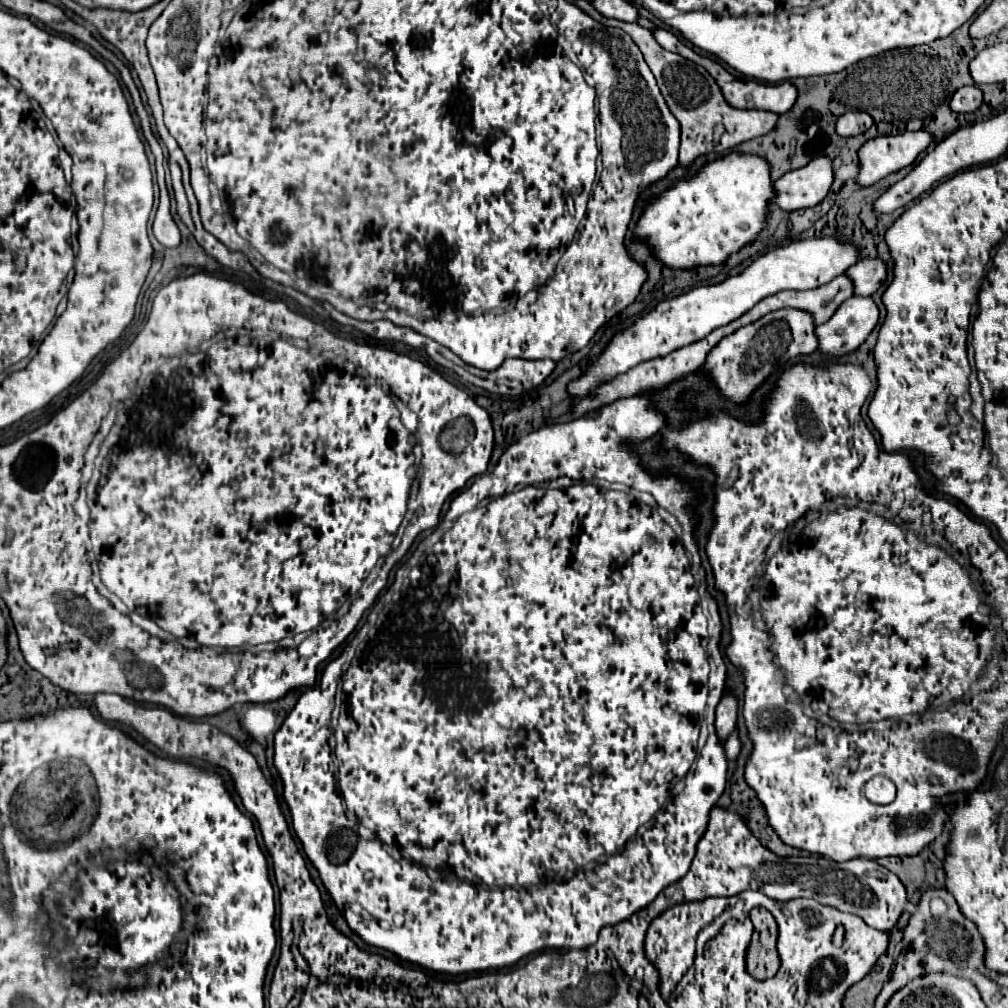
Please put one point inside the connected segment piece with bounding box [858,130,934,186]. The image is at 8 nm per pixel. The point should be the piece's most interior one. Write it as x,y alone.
881,156

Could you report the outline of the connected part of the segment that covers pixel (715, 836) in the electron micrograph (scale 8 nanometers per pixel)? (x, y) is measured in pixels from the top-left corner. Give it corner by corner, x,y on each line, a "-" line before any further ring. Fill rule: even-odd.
714,808
710,812
710,820
706,826
704,836
698,842
696,856
692,860
692,866
684,878
670,884
668,888
658,894
658,898
646,906
644,910
638,910
628,920
606,926
600,930
600,938
604,938
604,946
610,946
610,950
632,950
632,956
636,952
644,952
644,940
646,930
650,922
660,916
664,910
684,904
684,902
702,902
706,898
714,896
738,896
744,890
758,890
766,894
772,900
788,902
794,898
814,898
824,906
832,906
840,912
856,914
860,916
868,926
890,932
900,916
908,908
908,894
900,878
880,866
874,860
850,860
850,862
830,862
822,856
808,854
808,856
794,856
794,858
778,858
770,850
766,850
758,838
750,834
744,820
722,808

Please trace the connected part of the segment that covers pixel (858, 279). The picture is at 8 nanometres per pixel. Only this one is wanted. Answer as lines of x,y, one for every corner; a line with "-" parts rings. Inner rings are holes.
876,256
870,260
860,260
846,274
854,278
854,286
858,286
858,296
872,296
886,280
888,268
886,268
886,262

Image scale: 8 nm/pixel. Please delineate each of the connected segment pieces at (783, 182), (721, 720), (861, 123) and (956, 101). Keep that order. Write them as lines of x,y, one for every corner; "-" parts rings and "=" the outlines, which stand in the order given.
818,156
808,166
784,174
774,182
774,188
778,190
774,204
786,212
820,204
834,182
832,170
832,158
=
724,694
718,708
716,708
716,734
722,744
726,744
728,736
732,734
736,726
736,716
738,716
738,700
730,694
=
846,112
838,118
838,134
840,136
858,136
864,134
874,124
872,116
868,112
=
976,86
960,88
950,100
950,108
954,112
976,112
980,106
982,106
982,92

